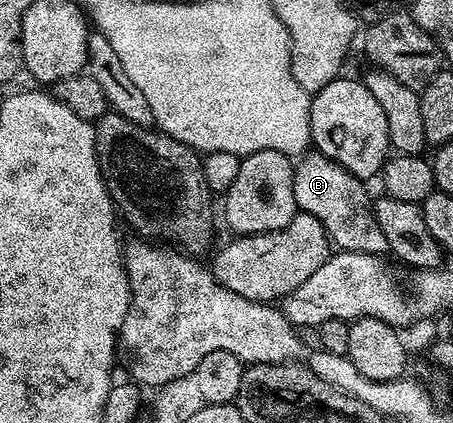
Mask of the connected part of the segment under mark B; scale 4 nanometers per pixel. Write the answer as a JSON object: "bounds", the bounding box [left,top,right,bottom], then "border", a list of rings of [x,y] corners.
{"bounds":[293,153,388,256],"border":[[[306,153],[300,156],[293,169],[293,180],[298,212],[314,215],[323,225],[325,234],[340,250],[380,256],[388,252],[387,237],[383,237],[383,229],[379,229],[379,221],[375,221],[374,200],[369,199],[369,191],[365,188],[368,186],[362,180],[356,179],[351,173],[347,173],[347,169],[320,153]]]}

